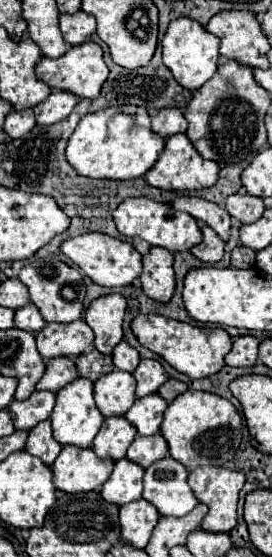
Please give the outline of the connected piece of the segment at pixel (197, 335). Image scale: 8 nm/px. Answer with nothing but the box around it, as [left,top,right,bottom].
[131,315,231,379]

